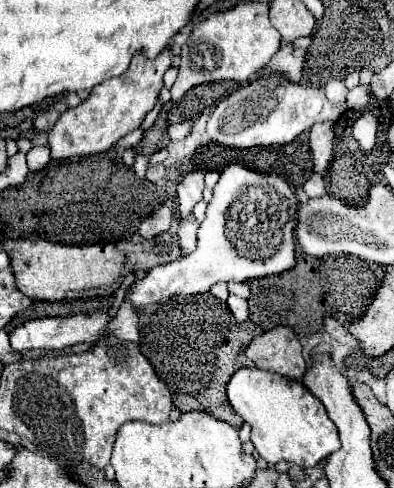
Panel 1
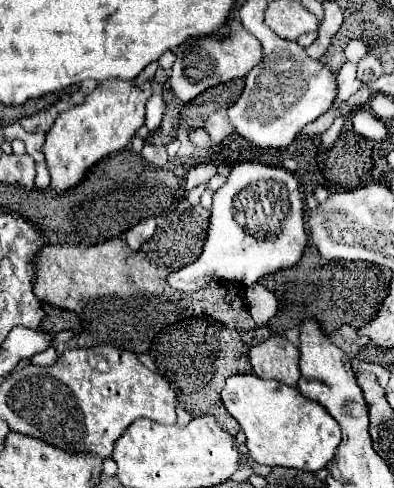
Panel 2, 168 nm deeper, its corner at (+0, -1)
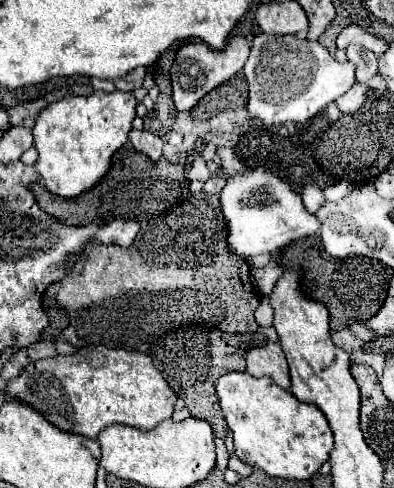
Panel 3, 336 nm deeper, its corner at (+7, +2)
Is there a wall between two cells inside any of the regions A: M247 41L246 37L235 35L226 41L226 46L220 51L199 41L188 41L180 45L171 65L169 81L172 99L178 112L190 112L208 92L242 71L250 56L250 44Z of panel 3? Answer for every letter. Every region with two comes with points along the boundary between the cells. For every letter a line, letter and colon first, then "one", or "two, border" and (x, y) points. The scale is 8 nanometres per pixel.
A: one

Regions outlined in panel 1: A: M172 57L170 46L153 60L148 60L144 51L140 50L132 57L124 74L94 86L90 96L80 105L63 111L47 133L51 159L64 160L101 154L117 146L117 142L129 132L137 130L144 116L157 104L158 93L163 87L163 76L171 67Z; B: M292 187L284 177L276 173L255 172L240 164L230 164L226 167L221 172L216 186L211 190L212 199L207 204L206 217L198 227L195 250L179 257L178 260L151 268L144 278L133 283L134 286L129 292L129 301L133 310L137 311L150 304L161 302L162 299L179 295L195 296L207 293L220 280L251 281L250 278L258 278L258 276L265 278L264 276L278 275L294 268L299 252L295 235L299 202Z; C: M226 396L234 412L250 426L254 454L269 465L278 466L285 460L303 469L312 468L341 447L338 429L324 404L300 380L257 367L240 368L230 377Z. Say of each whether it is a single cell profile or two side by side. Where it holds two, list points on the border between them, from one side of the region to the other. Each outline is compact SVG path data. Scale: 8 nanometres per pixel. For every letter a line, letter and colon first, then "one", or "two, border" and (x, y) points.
A: one
B: one
C: one

